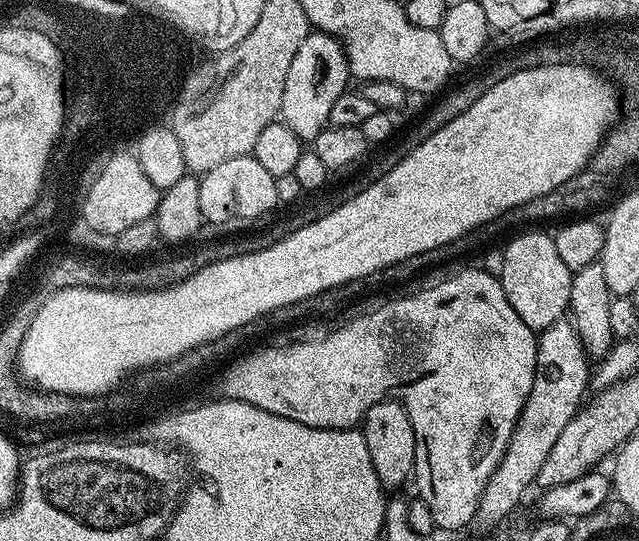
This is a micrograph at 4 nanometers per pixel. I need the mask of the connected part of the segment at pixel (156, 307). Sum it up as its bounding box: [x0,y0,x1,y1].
[17,61,621,397]

